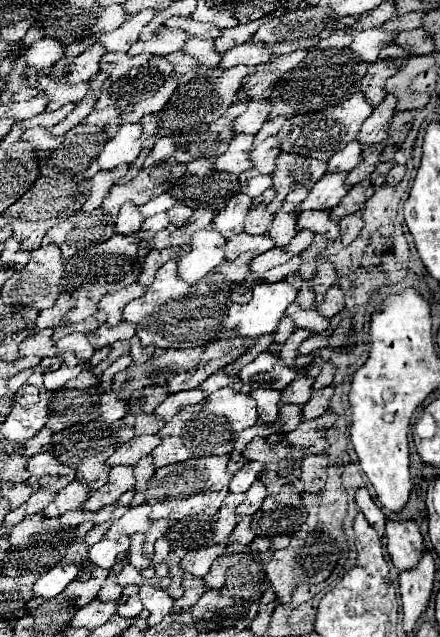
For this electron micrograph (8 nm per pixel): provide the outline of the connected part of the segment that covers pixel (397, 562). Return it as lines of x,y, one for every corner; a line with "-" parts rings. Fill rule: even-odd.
388,519
386,521
386,549
396,569
410,569
418,563
424,551
424,541
414,519

